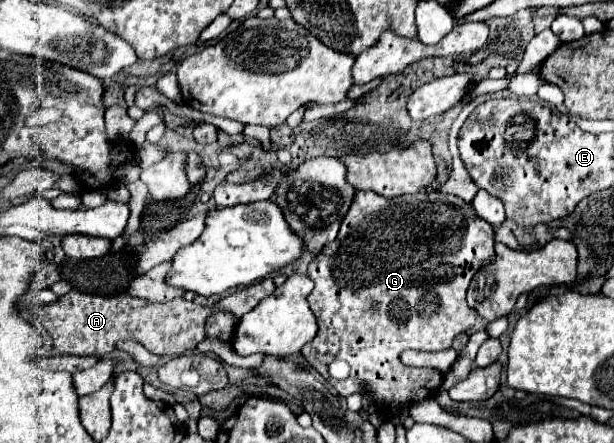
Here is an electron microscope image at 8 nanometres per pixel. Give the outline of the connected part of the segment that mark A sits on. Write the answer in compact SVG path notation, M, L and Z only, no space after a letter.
M271 278L261 280L259 284L251 284L241 288L213 306L199 306L195 302L187 302L185 298L175 298L165 304L151 304L149 300L139 300L129 296L127 292L117 296L97 296L85 294L79 290L71 290L69 294L57 298L53 304L41 304L33 308L35 320L49 332L53 338L53 348L59 354L75 354L75 356L93 356L105 358L115 350L119 340L137 340L149 352L161 356L181 356L187 350L193 350L201 340L205 340L205 320L217 312L219 308L233 312L237 318L253 310L263 298L273 294L275 284Z

